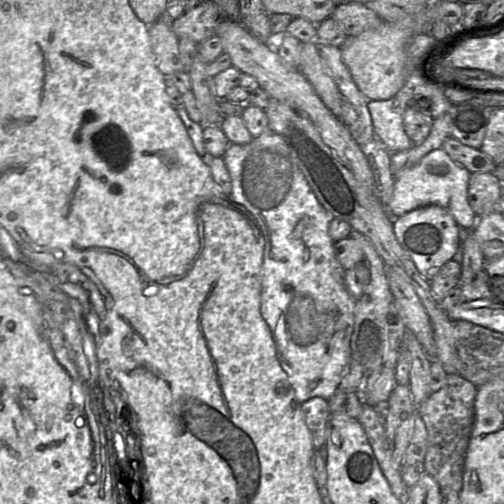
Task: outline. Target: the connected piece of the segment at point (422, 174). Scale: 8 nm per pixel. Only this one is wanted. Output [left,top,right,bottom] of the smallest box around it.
[387,148,478,230]

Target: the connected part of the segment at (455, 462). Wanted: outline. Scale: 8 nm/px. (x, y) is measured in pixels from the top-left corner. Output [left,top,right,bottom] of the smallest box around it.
[418,374,477,492]

